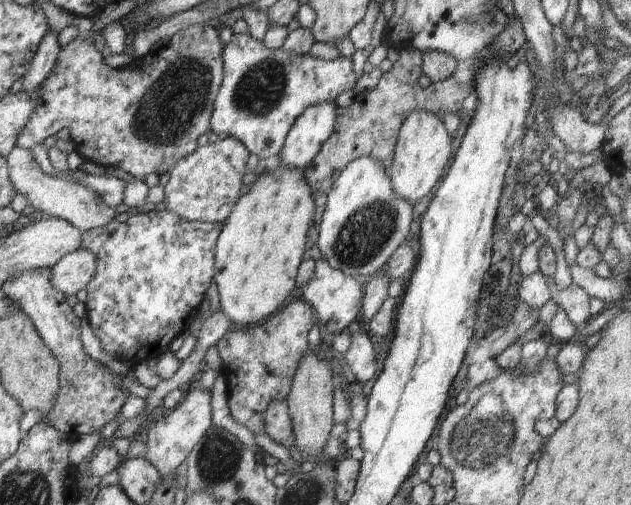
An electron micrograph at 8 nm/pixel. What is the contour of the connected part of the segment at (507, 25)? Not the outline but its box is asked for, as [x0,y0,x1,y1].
[303,17,527,250]

